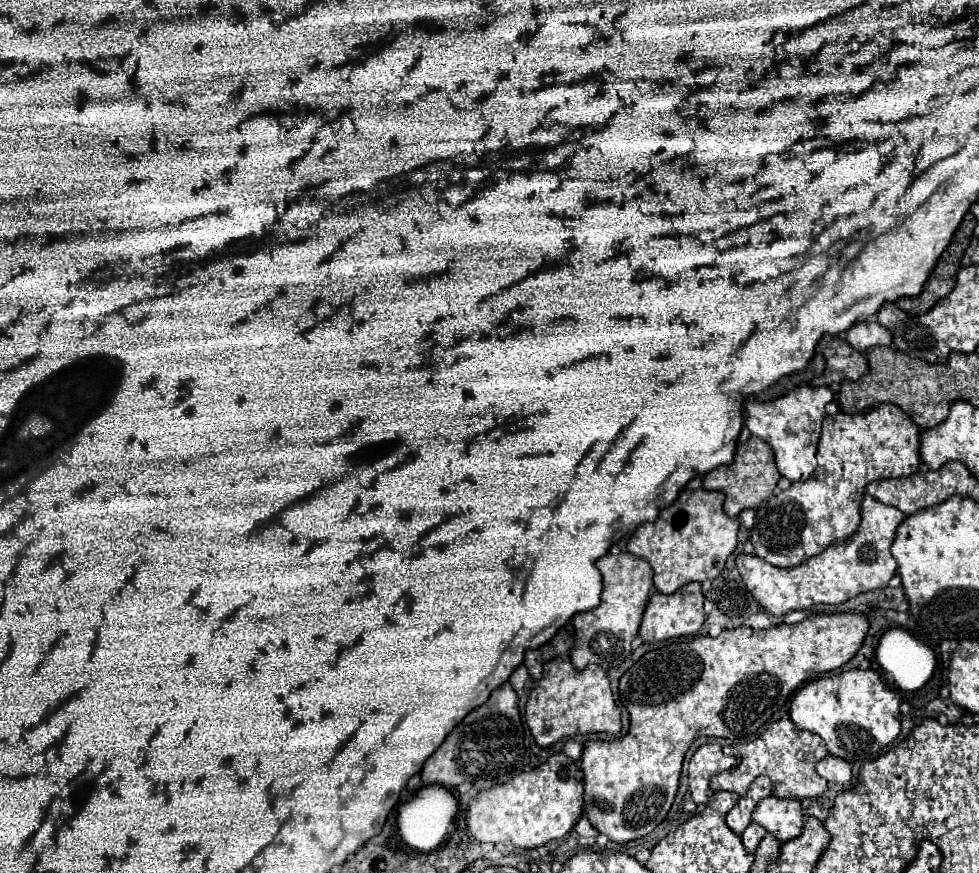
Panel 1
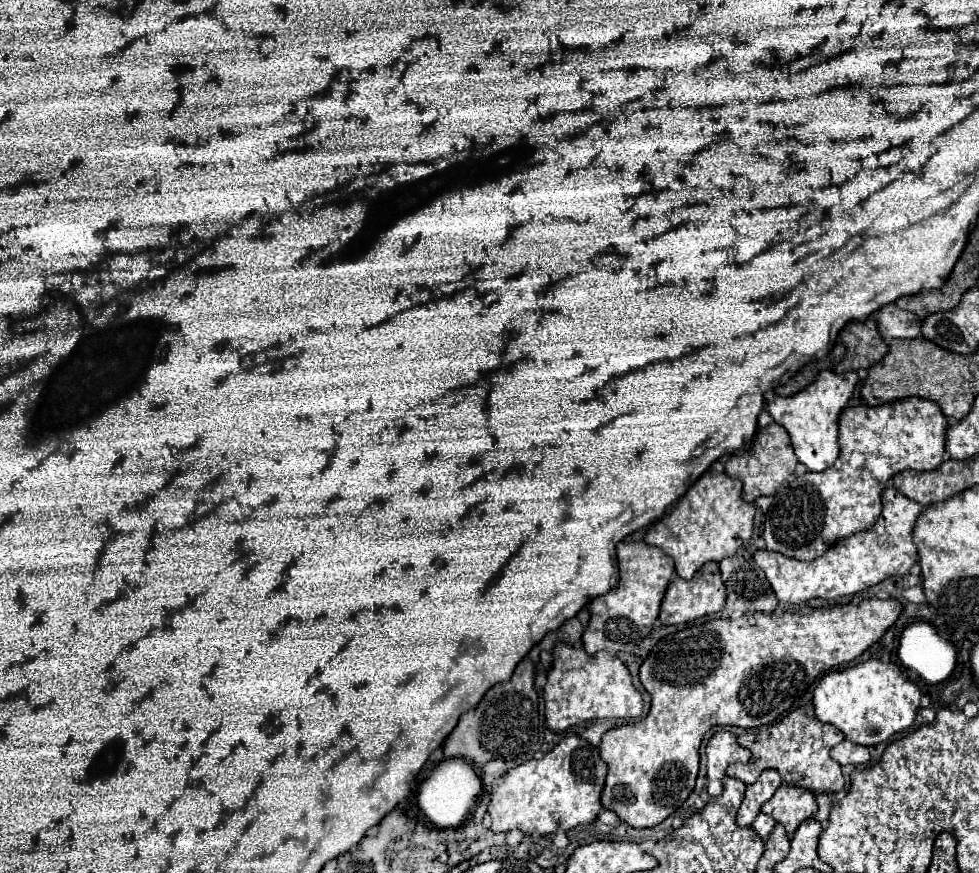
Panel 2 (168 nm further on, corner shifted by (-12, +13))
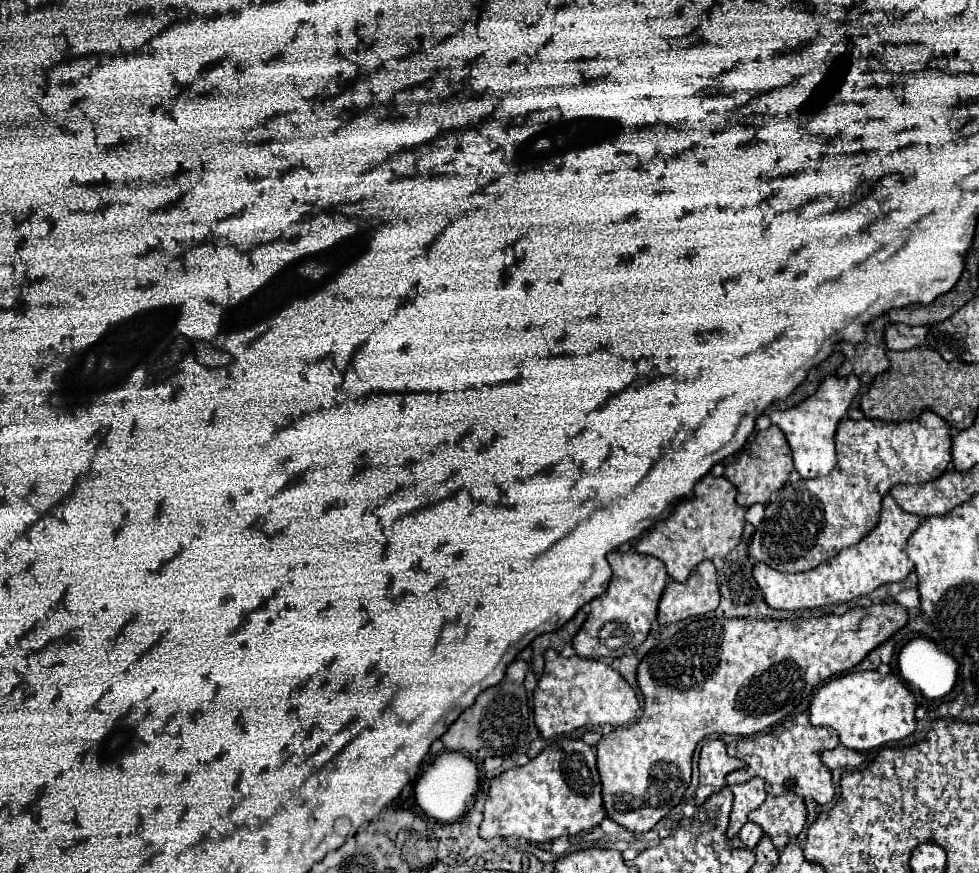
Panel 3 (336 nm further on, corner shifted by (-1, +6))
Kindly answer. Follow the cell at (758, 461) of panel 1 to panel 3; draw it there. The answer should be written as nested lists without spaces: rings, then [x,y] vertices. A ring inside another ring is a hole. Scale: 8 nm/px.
[[[769,426],[767,430],[755,432],[751,436],[751,440],[739,452],[737,460],[733,464],[725,466],[723,476],[729,482],[733,482],[737,488],[737,504],[747,508],[757,502],[761,502],[761,504],[767,502],[773,492],[783,488],[791,470],[793,470],[793,460],[791,460],[791,450],[787,446],[787,440],[777,426]]]

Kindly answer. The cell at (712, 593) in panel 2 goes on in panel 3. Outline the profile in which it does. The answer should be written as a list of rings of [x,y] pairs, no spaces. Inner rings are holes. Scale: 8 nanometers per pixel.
[[[701,562],[687,582],[669,582],[657,612],[657,622],[661,626],[675,624],[691,616],[703,616],[719,606],[717,590],[717,570],[713,562]]]

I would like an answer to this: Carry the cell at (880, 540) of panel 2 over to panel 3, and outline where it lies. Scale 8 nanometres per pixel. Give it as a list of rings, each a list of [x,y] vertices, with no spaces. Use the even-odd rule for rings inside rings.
[[[887,494],[883,498],[883,508],[877,526],[855,546],[841,550],[831,560],[823,562],[821,566],[801,572],[801,574],[783,574],[767,564],[753,566],[753,578],[757,580],[765,602],[771,608],[779,610],[805,610],[817,606],[829,606],[839,602],[849,602],[857,596],[873,592],[881,584],[903,582],[907,574],[913,570],[913,562],[907,558],[905,544],[907,538],[917,530],[921,518],[917,514],[909,514],[897,506],[897,502]]]

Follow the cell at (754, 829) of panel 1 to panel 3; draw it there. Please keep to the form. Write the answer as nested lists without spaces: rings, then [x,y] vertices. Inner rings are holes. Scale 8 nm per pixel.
[[[747,822],[747,824],[739,830],[741,842],[743,842],[747,848],[751,848],[751,850],[757,846],[757,842],[761,840],[761,836],[763,836],[761,826],[757,826],[757,824],[753,824],[753,822]]]

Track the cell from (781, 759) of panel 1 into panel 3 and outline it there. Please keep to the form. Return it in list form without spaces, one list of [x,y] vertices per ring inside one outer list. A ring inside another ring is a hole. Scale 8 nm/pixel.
[[[795,714],[785,722],[761,732],[757,736],[739,738],[727,745],[729,756],[741,758],[747,762],[745,770],[731,772],[725,780],[729,786],[745,784],[753,776],[765,778],[769,788],[769,796],[783,796],[787,792],[795,792],[805,800],[813,800],[817,804],[831,802],[835,790],[831,782],[829,768],[821,762],[821,752],[835,748],[839,744],[837,732],[829,728],[813,728],[807,714]]]

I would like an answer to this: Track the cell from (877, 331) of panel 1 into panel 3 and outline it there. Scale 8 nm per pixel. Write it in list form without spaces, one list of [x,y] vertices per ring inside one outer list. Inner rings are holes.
[[[889,324],[885,328],[885,346],[889,350],[911,350],[923,344],[925,334],[927,334],[927,326]]]

